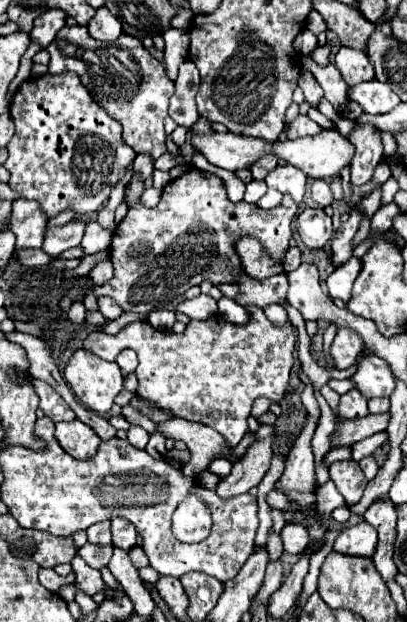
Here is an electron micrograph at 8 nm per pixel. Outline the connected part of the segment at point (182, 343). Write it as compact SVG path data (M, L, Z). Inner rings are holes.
M247 306L245 310L249 314L249 322L243 326L235 326L225 318L211 316L207 320L191 320L183 334L175 334L171 330L155 330L149 322L133 322L125 326L117 336L107 336L99 330L93 330L85 338L83 348L97 354L103 360L115 360L121 350L133 348L139 356L139 366L135 372L139 378L139 398L169 412L171 416L211 426L227 440L227 446L237 446L243 434L247 432L247 416L251 412L253 400L259 396L267 396L273 402L279 402L285 396L285 386L289 384L289 374L295 364L295 334L291 322L287 322L287 328L275 326L265 318L263 308Z

